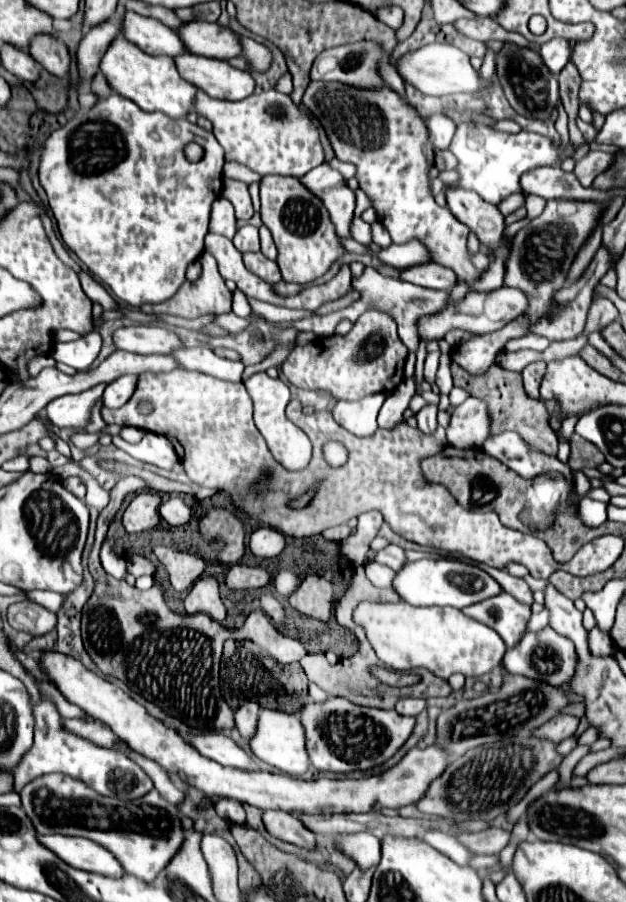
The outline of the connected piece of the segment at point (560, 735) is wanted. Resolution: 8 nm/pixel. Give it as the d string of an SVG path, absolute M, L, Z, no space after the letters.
M557 715L557 719L551 719L549 723L545 723L545 727L533 731L533 735L541 737L541 739L547 737L547 739L553 739L555 743L559 743L561 739L567 739L567 737L575 735L577 725L579 725L579 717Z

